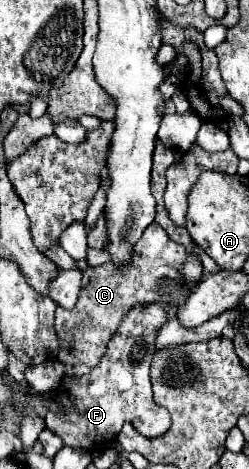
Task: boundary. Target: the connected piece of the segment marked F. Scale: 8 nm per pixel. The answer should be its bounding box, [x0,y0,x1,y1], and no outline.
[46,303,170,453]

